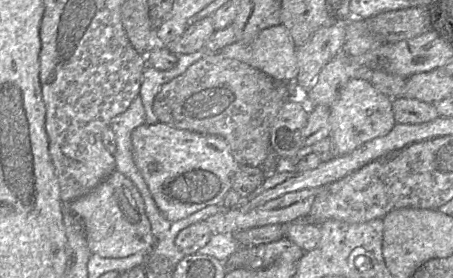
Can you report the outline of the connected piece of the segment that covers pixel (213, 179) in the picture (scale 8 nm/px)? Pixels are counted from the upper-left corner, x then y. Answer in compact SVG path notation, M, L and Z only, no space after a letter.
M143 124L131 133L134 162L140 171L151 196L161 212L169 220L183 219L209 205L220 205L226 193L232 189L232 176L239 167L227 142L219 136L178 129L167 124Z

